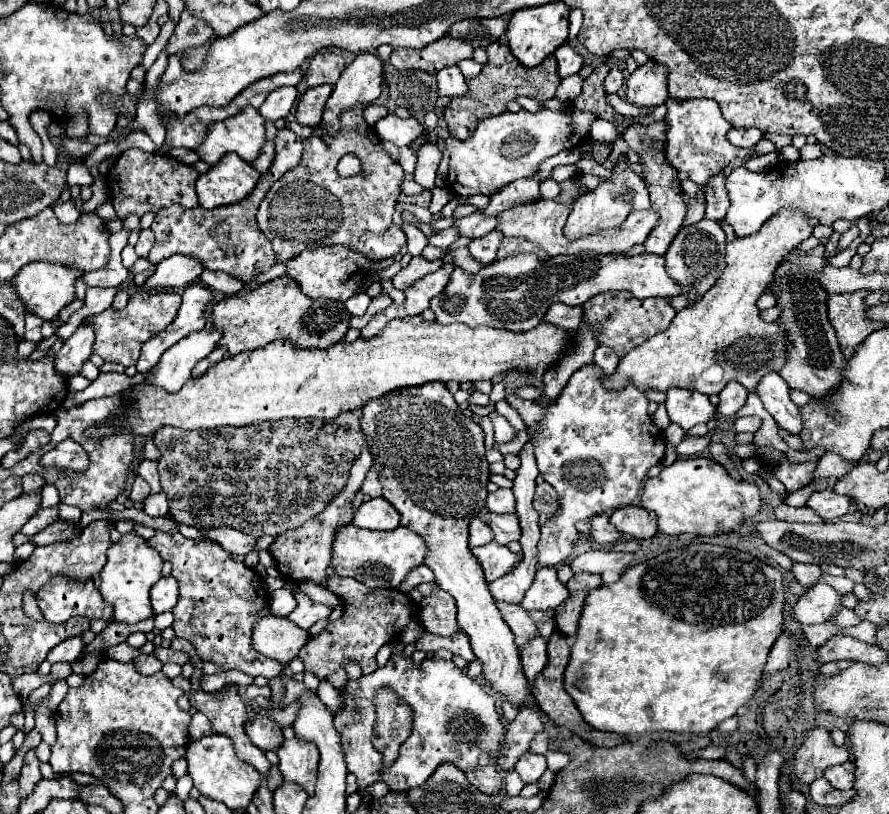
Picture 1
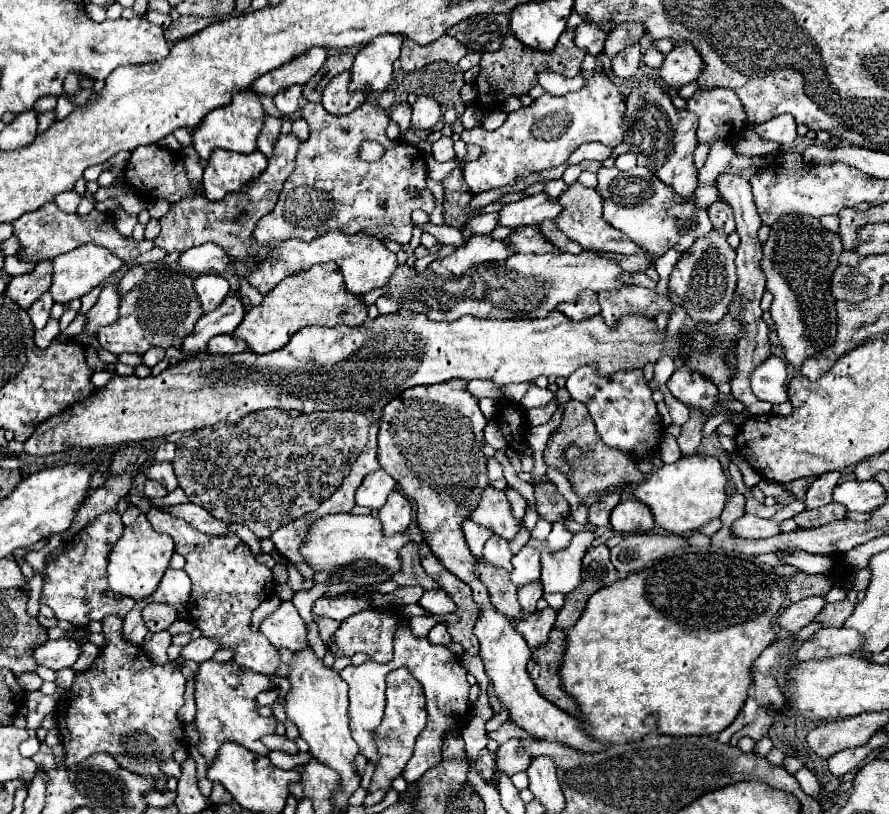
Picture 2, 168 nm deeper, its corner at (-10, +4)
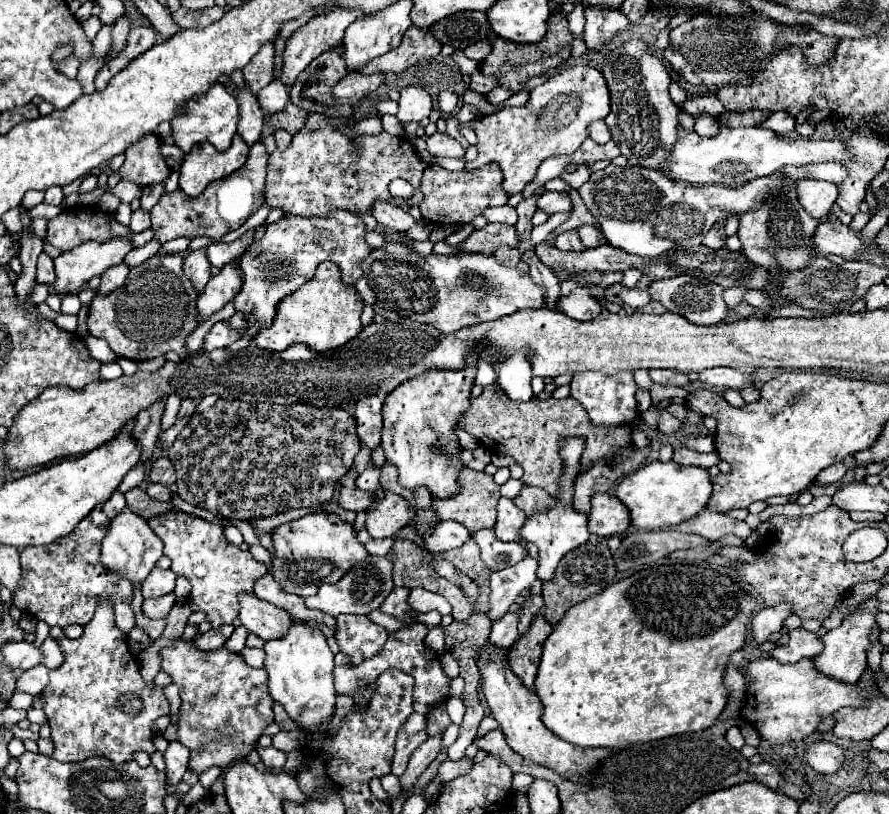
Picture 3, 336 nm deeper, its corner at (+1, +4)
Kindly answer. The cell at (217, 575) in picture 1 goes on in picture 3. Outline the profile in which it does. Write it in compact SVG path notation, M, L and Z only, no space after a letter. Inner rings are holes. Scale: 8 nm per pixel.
M173 510L173 514L159 514L157 518L151 518L149 526L165 542L163 554L171 558L173 572L191 582L193 590L189 600L193 612L205 612L207 620L215 628L233 624L239 614L239 592L253 592L255 580L267 574L265 564L257 562L251 552L243 552L239 546L229 544L219 522L207 522L193 514Z

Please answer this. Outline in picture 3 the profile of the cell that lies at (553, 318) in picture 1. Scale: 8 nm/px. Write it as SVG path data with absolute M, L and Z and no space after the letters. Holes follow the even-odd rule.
M583 286L575 288L569 296L561 298L559 308L573 320L593 320L603 310L603 306Z

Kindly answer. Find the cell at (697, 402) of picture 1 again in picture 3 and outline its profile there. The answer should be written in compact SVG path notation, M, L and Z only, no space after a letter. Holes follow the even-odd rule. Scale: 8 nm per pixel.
M651 370L649 376L657 384L669 384L669 386L687 386L689 384L687 374L681 374L675 370Z

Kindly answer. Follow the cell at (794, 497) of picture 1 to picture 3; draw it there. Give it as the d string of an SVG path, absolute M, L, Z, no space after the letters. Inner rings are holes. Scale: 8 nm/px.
M843 462L831 464L829 468L825 468L825 470L819 472L817 482L819 482L819 484L835 484L835 482L839 482L839 480L845 476L845 472L847 472L847 466L845 466Z

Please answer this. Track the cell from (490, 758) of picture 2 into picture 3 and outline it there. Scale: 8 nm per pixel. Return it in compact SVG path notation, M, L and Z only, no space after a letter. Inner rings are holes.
M461 758L461 760L443 760L441 764L439 764L439 768L437 768L437 774L435 774L435 778L433 780L437 780L437 782L449 782L449 780L453 780L453 778L457 778L457 776L463 776L463 774L467 774L469 770L471 770L471 766L473 766L473 760L471 758Z

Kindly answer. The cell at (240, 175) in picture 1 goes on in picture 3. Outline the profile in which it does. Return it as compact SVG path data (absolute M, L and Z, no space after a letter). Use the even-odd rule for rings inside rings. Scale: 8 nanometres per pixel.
M239 134L233 136L233 142L225 152L215 150L213 146L209 146L209 142L193 146L193 150L185 154L185 160L181 164L179 188L191 198L199 196L209 182L225 178L239 170L247 160L247 152L249 146L241 142Z

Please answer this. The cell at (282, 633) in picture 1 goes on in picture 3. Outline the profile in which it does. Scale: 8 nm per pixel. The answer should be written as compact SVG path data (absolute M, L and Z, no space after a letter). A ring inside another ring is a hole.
M241 594L239 606L241 624L261 640L283 638L291 626L291 616L285 610L259 600L255 594Z

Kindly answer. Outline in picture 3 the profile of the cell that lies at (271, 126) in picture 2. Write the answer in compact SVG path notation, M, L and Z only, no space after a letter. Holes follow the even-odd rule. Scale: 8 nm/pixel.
M245 86L243 90L237 90L237 102L239 102L239 122L237 132L243 136L243 140L253 146L261 136L263 126L263 112L257 106L255 94Z

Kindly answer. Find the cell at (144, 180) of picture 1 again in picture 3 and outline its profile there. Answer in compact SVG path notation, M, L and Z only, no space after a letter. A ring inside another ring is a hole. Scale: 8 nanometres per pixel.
M145 134L145 138L129 146L125 154L125 164L119 170L123 180L135 182L137 186L149 186L163 182L171 174L161 154L161 140L155 134Z

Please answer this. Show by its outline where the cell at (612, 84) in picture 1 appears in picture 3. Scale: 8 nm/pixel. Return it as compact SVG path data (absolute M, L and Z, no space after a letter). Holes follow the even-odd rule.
M589 6L585 8L585 30L583 40L587 48L597 50L603 46L603 42L611 40L615 34L623 32L629 26L629 20L621 10L601 10L601 6Z

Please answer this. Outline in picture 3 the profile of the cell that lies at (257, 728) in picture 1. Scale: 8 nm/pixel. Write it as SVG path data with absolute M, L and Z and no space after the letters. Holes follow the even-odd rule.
M259 746L257 752L259 752L263 764L265 764L269 770L271 770L271 768L281 768L281 766L285 764L285 758L287 758L285 752L281 752L281 750L273 748L273 746L269 746L269 748L261 748L261 746Z

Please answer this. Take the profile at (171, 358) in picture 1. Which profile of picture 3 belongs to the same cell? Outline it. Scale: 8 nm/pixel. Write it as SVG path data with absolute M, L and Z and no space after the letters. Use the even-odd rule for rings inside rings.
M235 258L233 262L227 262L217 276L211 278L211 282L205 286L205 290L199 294L197 310L199 310L199 322L205 322L211 314L219 312L233 296L239 294L243 284L243 274Z

